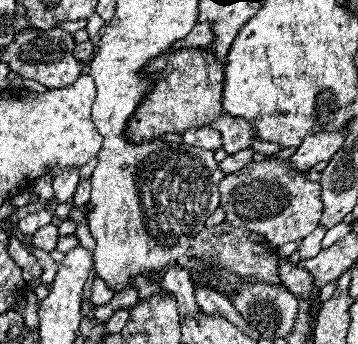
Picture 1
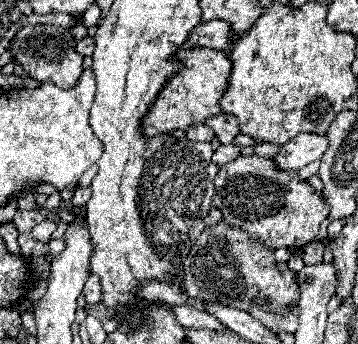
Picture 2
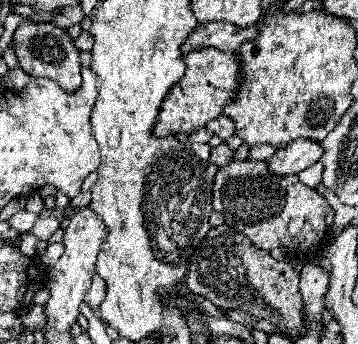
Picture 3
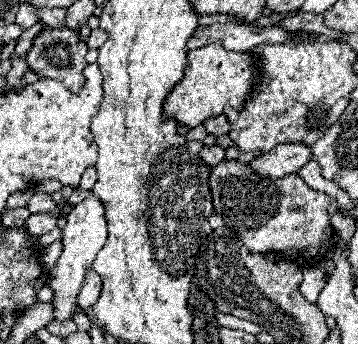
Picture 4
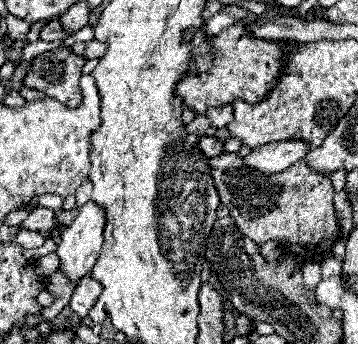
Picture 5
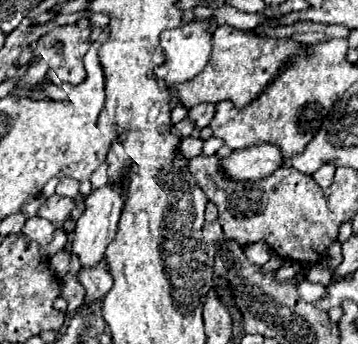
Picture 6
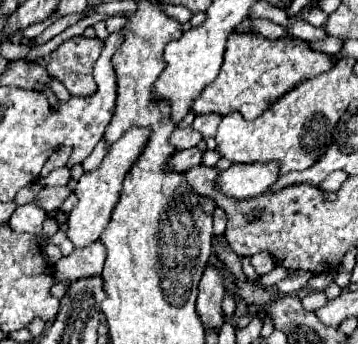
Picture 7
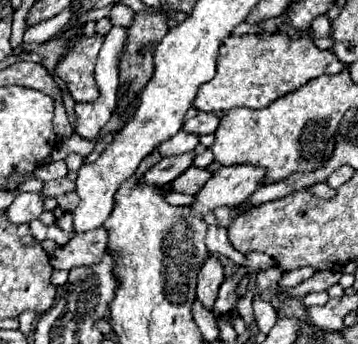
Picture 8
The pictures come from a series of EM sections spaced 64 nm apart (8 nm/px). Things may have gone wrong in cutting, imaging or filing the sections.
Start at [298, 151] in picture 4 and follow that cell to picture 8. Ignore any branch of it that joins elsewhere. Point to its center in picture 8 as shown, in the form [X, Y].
[226, 187]

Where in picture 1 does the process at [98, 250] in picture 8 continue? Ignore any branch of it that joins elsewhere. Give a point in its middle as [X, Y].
[100, 294]

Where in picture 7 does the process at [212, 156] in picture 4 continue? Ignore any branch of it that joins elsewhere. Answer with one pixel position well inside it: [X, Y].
[184, 160]

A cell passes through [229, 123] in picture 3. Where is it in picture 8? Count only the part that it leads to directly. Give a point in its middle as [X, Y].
[203, 124]

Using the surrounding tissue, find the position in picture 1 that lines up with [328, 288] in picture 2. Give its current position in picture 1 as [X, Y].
[321, 282]

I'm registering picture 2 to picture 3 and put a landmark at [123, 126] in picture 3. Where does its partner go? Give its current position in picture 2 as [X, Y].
[121, 118]

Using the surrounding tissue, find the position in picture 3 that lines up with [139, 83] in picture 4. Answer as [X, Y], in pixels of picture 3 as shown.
[139, 87]

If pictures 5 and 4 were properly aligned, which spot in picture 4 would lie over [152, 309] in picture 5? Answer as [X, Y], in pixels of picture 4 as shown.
[145, 318]

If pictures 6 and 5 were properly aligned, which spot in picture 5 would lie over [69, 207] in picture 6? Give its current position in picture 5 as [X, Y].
[56, 216]

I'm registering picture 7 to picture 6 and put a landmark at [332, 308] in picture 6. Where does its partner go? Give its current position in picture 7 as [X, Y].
[339, 318]

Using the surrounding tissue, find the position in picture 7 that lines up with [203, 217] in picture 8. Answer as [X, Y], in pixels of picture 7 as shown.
[206, 215]

